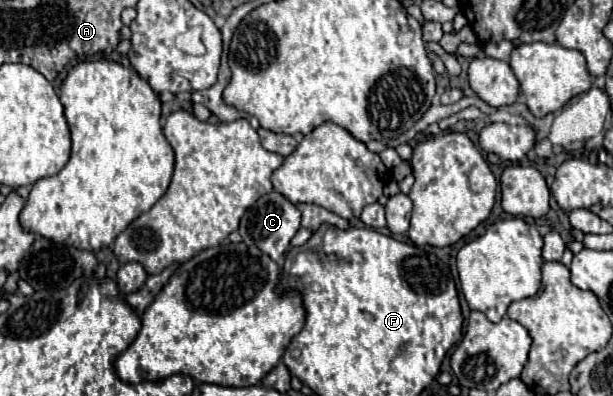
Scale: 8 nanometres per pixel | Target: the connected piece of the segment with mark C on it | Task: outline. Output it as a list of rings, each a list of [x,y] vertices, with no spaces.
[[[270,192],[270,194],[260,196],[258,202],[252,208],[248,208],[244,212],[244,216],[240,218],[240,236],[242,236],[242,242],[250,244],[250,246],[252,244],[258,246],[274,262],[278,262],[284,256],[284,252],[286,252],[292,236],[298,232],[298,228],[300,228],[300,212],[298,212],[298,208],[292,202],[288,202],[278,192]]]

